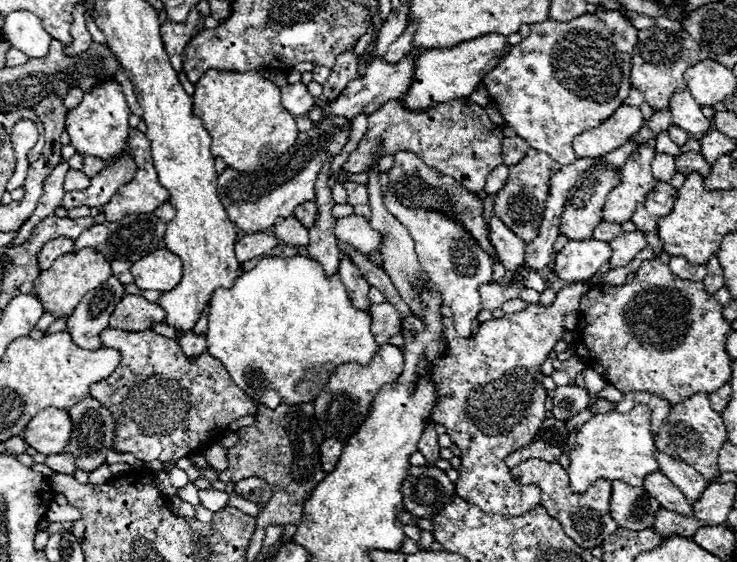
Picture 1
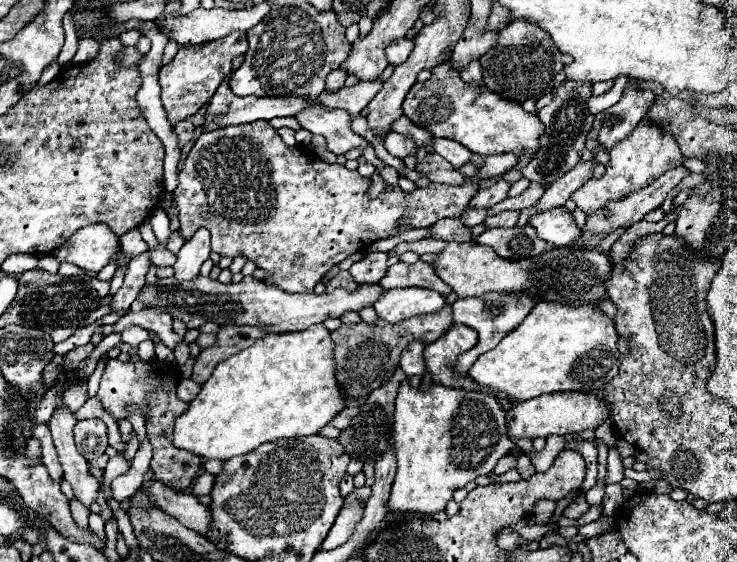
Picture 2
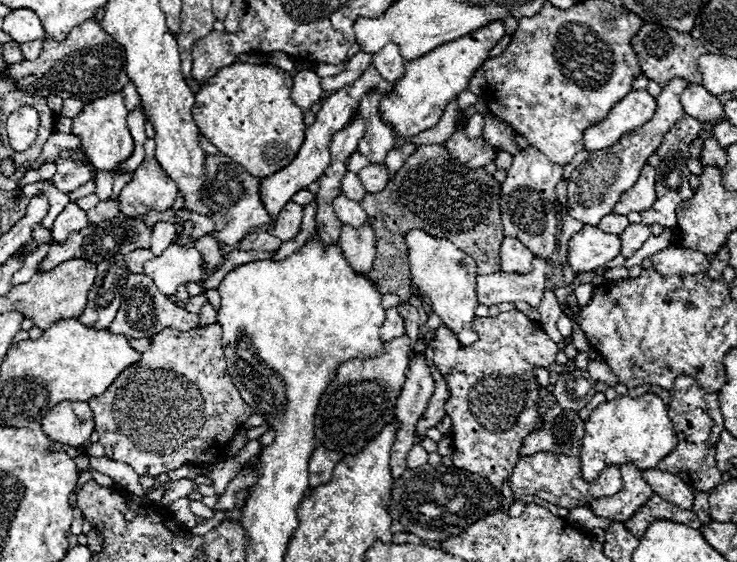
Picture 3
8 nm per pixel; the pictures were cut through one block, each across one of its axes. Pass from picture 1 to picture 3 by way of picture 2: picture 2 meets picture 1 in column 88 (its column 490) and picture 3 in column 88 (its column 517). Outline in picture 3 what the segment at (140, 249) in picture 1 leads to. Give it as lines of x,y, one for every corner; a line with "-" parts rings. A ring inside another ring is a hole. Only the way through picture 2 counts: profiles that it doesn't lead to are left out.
118,214
114,220
106,220
102,224
86,226
80,232
72,232
68,236
66,244
62,244
62,246
52,244
48,250
48,258
42,264
42,270
50,270
50,268
54,268
54,266
58,266
70,258
84,258
84,260
98,264
98,262
114,256
114,254
128,254
134,248
150,248
150,236
152,236
152,230
142,220

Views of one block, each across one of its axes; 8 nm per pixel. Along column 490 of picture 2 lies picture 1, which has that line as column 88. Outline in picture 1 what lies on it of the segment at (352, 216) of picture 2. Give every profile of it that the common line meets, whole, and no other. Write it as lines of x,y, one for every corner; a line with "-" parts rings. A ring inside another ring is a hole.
84,156
84,166
82,166
82,172
88,176
88,178
92,178
92,176
96,176
100,170
104,170
108,164
112,164
114,160
118,160
118,156
116,158
112,158
112,160
100,160
100,158
94,158
94,156

